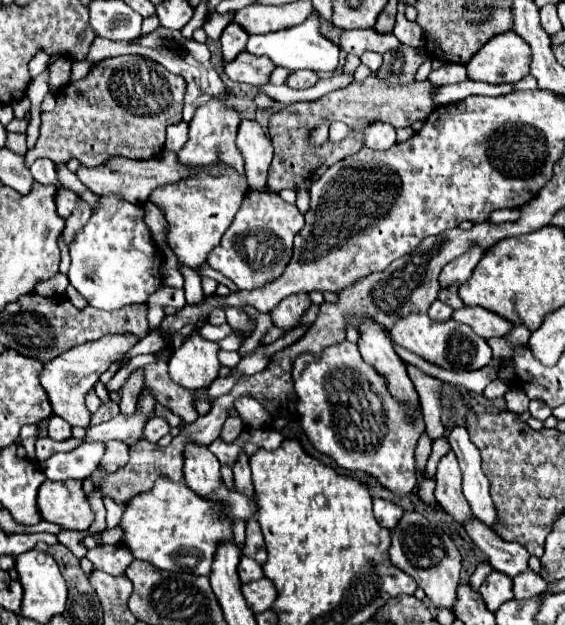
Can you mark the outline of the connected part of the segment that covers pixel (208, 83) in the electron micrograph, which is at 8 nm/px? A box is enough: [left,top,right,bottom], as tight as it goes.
[88,27,228,123]

